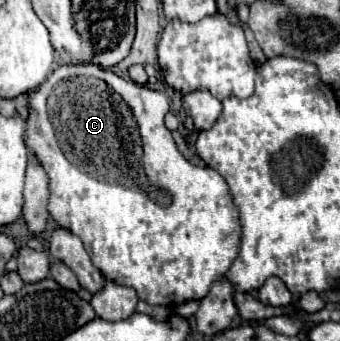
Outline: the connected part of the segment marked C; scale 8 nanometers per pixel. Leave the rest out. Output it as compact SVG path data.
M84 63L84 65L62 65L52 71L52 75L32 93L28 99L30 103L30 113L28 113L28 127L24 135L26 147L32 151L36 161L44 167L48 175L48 191L50 191L50 201L48 201L48 211L50 217L56 221L58 227L68 229L70 233L78 235L84 243L84 249L88 251L92 263L104 273L106 279L116 281L126 287L134 287L138 297L148 301L150 305L164 305L164 307L176 307L184 301L192 299L202 299L208 295L210 285L218 279L224 277L232 261L236 259L238 253L238 243L240 243L240 227L238 227L238 213L236 207L232 205L230 199L230 189L222 175L210 167L196 167L188 163L182 153L176 149L176 143L172 139L172 133L164 125L164 115L170 109L170 101L164 93L148 89L144 85L138 85L134 81L124 81L112 71L100 69L100 65Z

